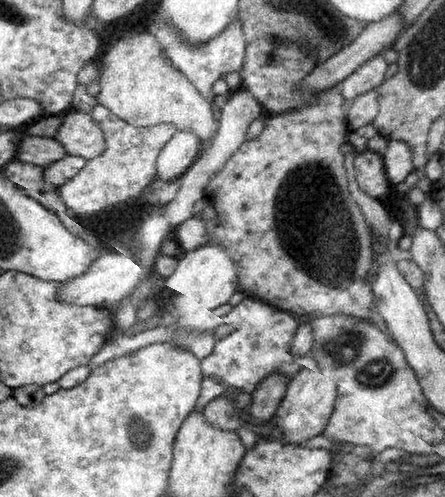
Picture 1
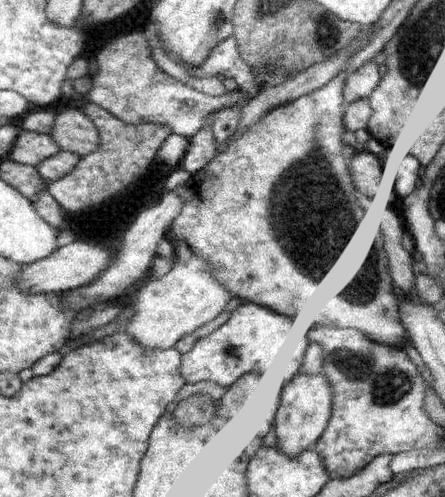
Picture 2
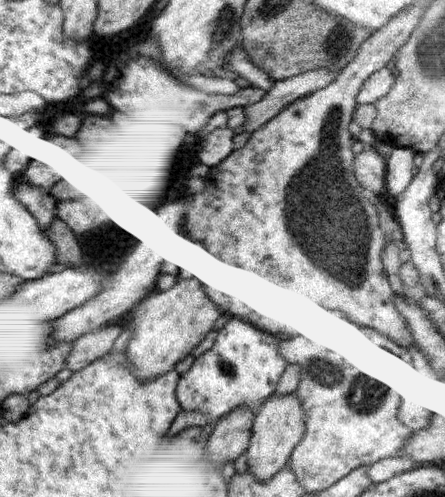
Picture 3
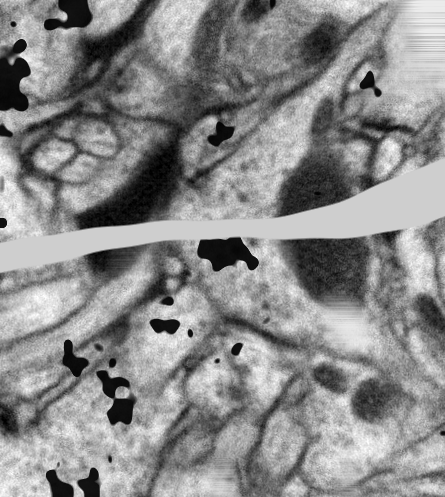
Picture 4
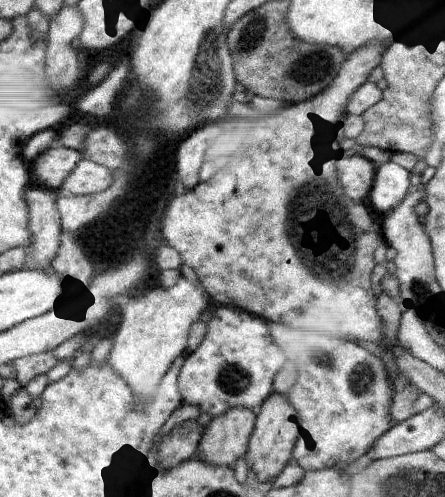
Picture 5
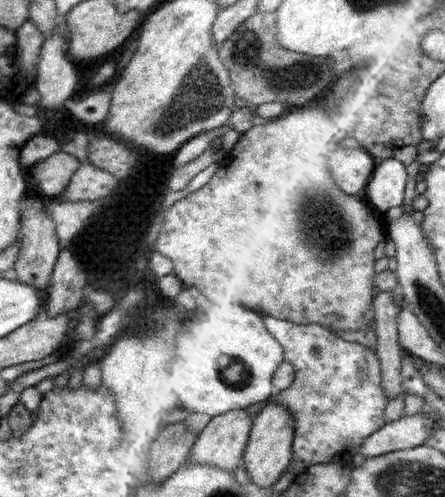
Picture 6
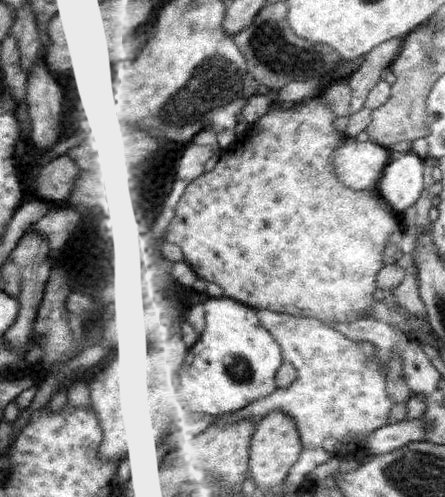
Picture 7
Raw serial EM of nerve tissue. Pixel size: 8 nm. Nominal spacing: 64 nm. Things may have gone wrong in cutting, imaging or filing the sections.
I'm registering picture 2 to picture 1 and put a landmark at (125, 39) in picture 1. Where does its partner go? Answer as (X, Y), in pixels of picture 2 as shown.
(122, 38)

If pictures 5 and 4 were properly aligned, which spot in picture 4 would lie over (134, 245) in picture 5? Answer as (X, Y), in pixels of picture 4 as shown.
(136, 254)

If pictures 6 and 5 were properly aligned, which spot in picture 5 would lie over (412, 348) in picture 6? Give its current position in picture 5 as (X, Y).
(409, 353)

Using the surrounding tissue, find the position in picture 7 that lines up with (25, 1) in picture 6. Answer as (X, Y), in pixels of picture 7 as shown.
(9, 8)

